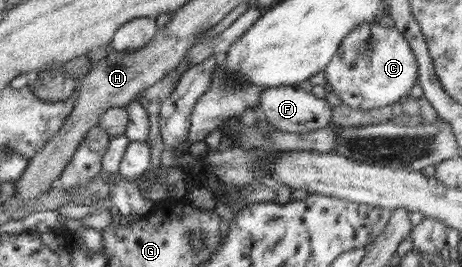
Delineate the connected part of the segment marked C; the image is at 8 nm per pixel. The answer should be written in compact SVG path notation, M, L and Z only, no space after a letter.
M360 22L355 30L351 30L341 41L323 73L343 105L363 110L395 104L401 98L410 96L411 88L418 83L418 64L407 39L395 27L388 28L377 22Z

